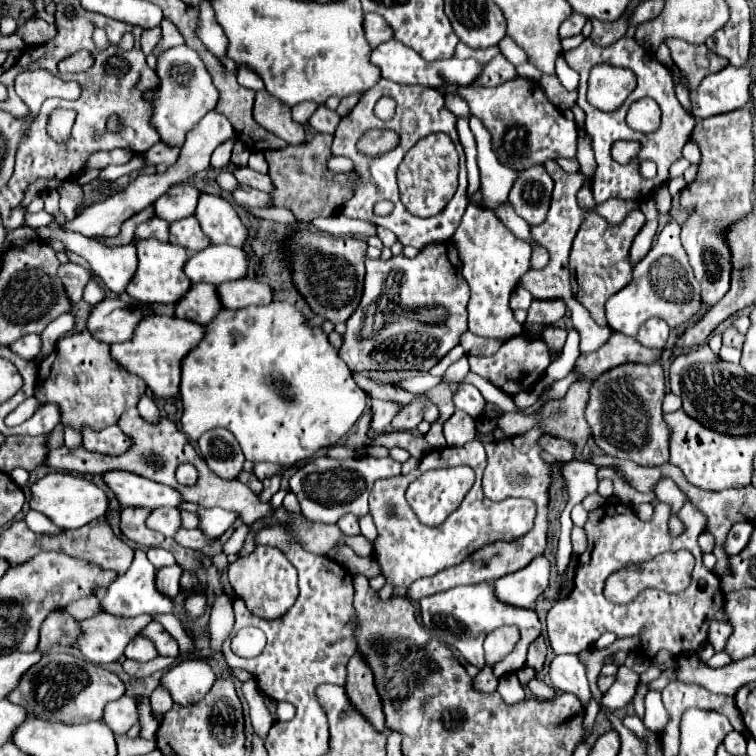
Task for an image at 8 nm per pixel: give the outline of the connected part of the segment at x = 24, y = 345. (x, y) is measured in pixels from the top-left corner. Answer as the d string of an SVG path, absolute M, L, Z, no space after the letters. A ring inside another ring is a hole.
M26 334L24 338L16 340L10 346L10 350L16 352L24 360L36 360L36 356L40 354L40 348L42 348L42 340L38 334Z

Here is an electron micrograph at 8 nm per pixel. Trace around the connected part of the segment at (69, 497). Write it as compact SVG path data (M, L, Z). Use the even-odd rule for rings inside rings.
M50 472L44 478L40 478L36 484L32 484L30 508L46 514L60 528L74 530L104 516L108 512L108 496L90 478L84 478L78 474L66 474L66 472Z

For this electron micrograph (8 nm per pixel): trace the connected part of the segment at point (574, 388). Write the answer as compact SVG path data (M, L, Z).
M574 382L560 406L544 406L544 426L556 438L566 438L574 444L576 459L581 459L584 445L591 437L591 429L584 418L584 408L588 404L588 392L592 382Z

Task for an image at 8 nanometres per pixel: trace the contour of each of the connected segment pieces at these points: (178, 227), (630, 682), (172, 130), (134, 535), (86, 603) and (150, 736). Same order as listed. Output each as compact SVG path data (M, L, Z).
M188 216L180 222L172 222L172 238L170 238L172 244L178 244L178 246L184 246L190 254L196 254L200 250L204 250L210 240L208 236L202 232L198 220L194 216Z
M620 666L618 668L618 680L612 684L612 688L608 690L608 694L604 694L602 696L602 702L600 702L600 706L606 710L618 710L618 708L624 708L630 700L632 700L632 696L634 696L634 692L636 692L636 688L638 688L638 682L640 682L640 676L636 674L636 672L632 672L630 668L626 668L626 666Z
M178 46L170 48L162 54L158 62L156 74L162 80L160 94L156 94L156 110L152 116L152 124L162 136L162 142L172 144L172 146L182 146L184 144L184 134L200 122L200 118L208 112L214 110L218 104L218 90L212 84L212 78L200 60L200 56L190 50L188 46Z
M136 506L136 508L124 508L120 514L120 528L122 532L134 540L136 544L142 544L144 548L160 546L164 542L164 536L160 532L154 532L146 526L146 518L152 510Z
M94 594L86 596L86 598L80 598L80 600L72 600L72 602L68 602L62 608L67 609L69 614L78 620L84 620L102 612L99 600Z
M138 696L142 700L142 708L140 708L140 738L144 740L154 740L156 738L156 730L158 730L158 722L152 718L150 714L150 702L144 696Z

